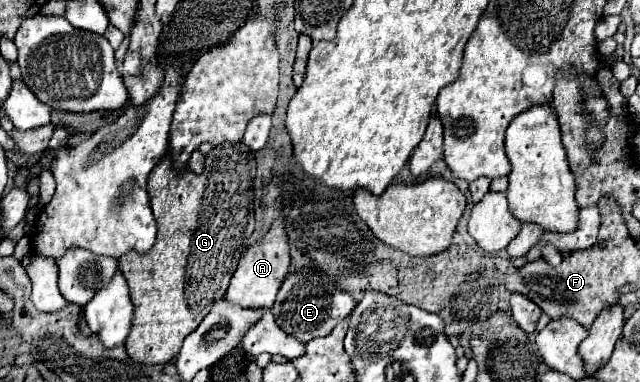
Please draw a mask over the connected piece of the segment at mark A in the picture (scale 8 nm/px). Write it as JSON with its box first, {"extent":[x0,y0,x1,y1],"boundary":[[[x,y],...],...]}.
{"extent":[226,219,290,309],"boundary":[[[278,219],[268,235],[264,235],[262,239],[258,239],[252,247],[248,247],[238,263],[238,269],[230,281],[226,299],[230,303],[238,303],[244,307],[254,307],[254,309],[262,309],[262,307],[272,307],[276,293],[282,285],[282,281],[286,279],[288,273],[288,265],[290,265],[290,245],[288,245],[288,235],[284,229],[284,223]]]}

